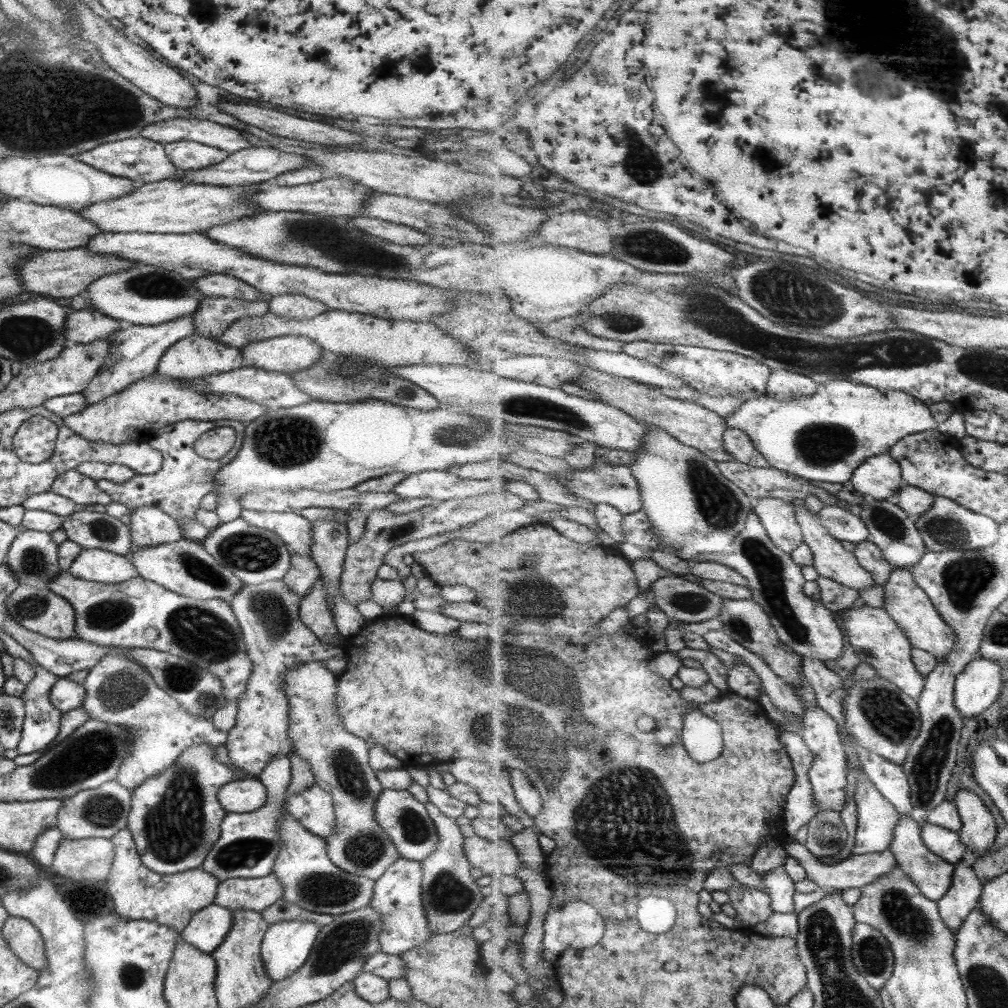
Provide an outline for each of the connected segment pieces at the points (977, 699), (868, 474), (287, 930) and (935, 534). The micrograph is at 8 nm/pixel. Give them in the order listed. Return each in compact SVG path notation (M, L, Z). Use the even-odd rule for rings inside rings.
M978 655L956 678L955 706L963 716L983 714L997 702L1004 683L1002 666Z
M888 453L871 457L855 469L850 480L862 494L879 500L892 500L905 485L901 479L901 466Z
M282 921L271 924L260 944L260 959L271 982L291 976L309 956L321 927L317 921Z
M933 494L936 503L932 509L915 518L918 529L922 531L923 540L928 550L945 552L949 550L982 550L993 546L1000 537L1000 524L985 514L977 514L973 510L955 502L952 498Z

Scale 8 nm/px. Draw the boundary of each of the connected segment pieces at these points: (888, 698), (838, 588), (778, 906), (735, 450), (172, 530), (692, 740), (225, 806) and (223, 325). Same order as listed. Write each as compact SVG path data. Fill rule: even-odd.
M846 640L846 649L839 660L827 661L825 664L846 682L845 718L846 730L856 738L858 743L871 752L883 755L883 758L895 764L905 764L911 745L918 739L922 729L919 700L893 684L890 680L877 676L869 680L858 680L855 669L861 666L862 659L858 651Z
M819 576L816 583L821 588L821 603L832 611L844 611L860 602L860 592L831 578Z
M784 866L766 872L761 879L766 888L765 892L772 898L773 912L794 914L796 908L793 896L797 892L797 885Z
M728 428L725 434L727 453L735 456L735 461L753 467L769 468L769 461L755 447L751 437L738 428Z
M140 506L132 510L128 527L133 548L157 546L182 538L179 525L156 506Z
M697 707L686 712L683 722L683 744L697 762L711 762L721 756L724 732L719 722Z
M247 777L223 784L217 801L225 813L251 813L266 804L266 791L256 778Z
M205 297L191 315L194 334L205 339L217 339L231 323L246 317L259 317L268 312L267 301L251 303L235 298Z

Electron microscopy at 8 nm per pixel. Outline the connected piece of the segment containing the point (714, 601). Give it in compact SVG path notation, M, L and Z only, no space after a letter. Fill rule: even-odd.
M661 577L650 584L651 591L656 596L656 606L665 612L671 620L686 623L698 623L717 618L722 613L723 601L727 600L709 591L702 584L695 584L681 577Z

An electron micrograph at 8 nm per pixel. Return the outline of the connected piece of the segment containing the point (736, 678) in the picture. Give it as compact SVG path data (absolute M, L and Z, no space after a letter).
M736 656L736 665L728 674L728 685L730 692L756 700L764 689L762 678L742 660L742 656Z

